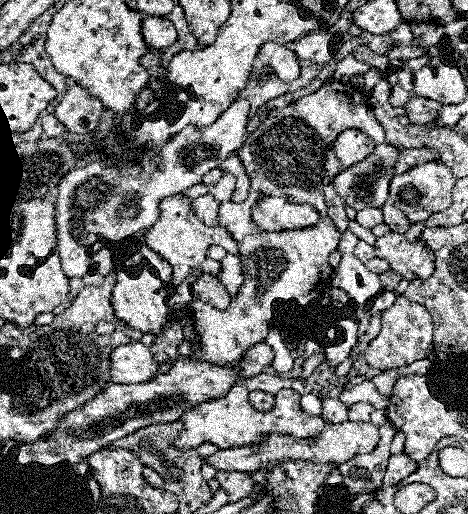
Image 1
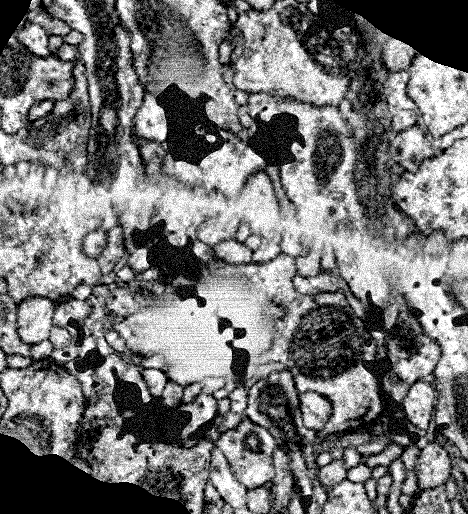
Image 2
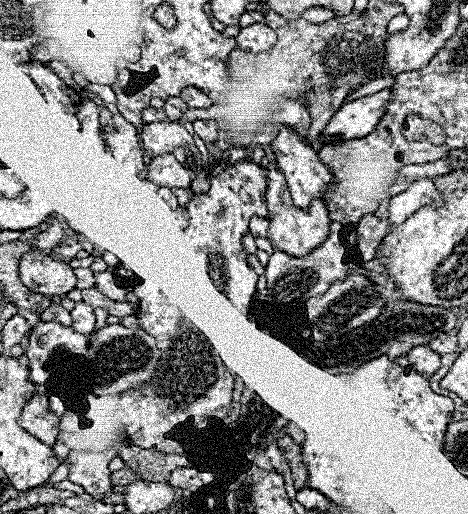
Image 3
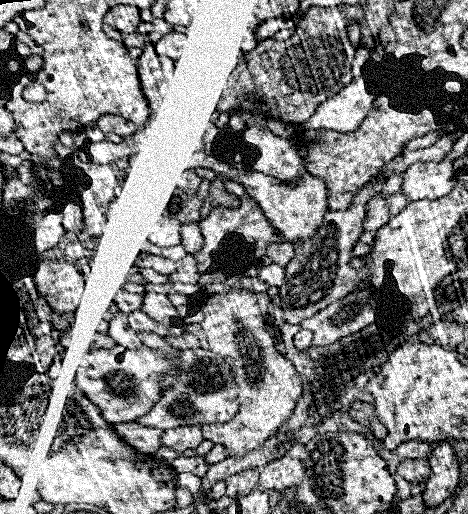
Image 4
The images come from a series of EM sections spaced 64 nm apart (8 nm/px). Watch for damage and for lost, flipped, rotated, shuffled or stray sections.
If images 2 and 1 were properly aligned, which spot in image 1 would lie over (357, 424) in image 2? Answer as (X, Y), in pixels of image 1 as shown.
(358, 98)

